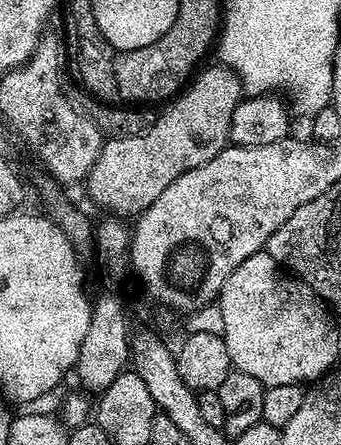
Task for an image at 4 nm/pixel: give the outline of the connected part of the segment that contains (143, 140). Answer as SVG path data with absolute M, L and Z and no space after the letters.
M206 67L186 84L182 93L170 100L168 111L156 114L155 123L148 131L137 137L104 142L85 180L88 197L103 213L111 217L138 217L181 173L213 161L217 153L227 148L233 109L237 109L245 92L230 67Z

